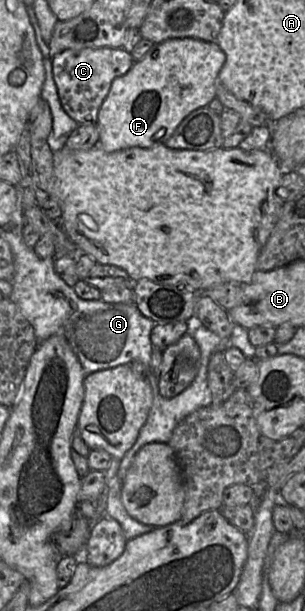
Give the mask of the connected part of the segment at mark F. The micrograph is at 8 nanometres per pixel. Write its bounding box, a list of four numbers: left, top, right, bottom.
[97,38,225,153]

